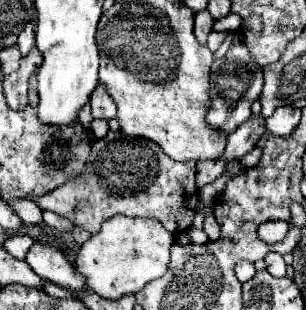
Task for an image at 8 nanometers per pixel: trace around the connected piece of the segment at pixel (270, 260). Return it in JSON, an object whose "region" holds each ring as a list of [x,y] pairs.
{"region":[[[268,253],[264,261],[266,261],[266,269],[268,269],[270,275],[274,275],[274,277],[284,277],[286,275],[286,263],[284,263],[282,255]]]}

